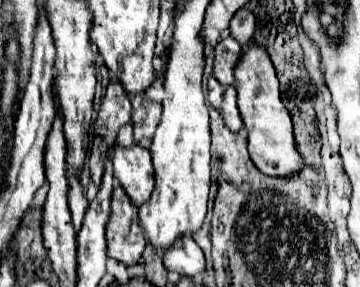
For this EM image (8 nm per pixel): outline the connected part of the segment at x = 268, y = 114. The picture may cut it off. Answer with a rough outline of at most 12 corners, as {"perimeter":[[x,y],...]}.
{"perimeter":[[268,53],[236,65],[252,163],[270,177],[304,167]]}

